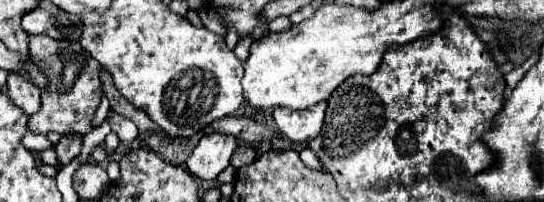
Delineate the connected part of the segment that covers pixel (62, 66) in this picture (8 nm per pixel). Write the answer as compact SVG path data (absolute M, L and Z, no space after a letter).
M32 35L28 49L30 49L32 61L48 75L52 85L50 93L42 93L40 113L28 119L28 129L42 135L50 131L56 131L62 135L72 135L72 133L86 135L88 131L94 131L90 121L94 117L94 111L100 105L102 85L98 75L102 71L102 65L96 63L96 59L92 59L92 55L88 55L78 43L72 43L66 39Z

